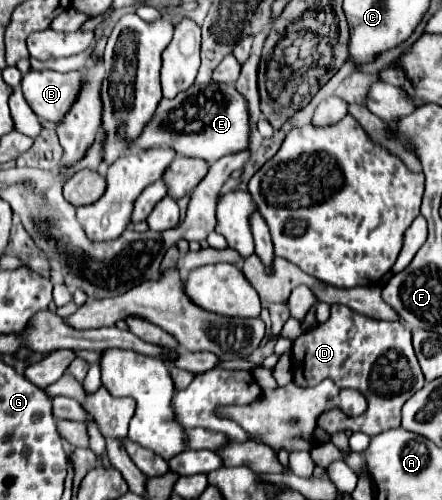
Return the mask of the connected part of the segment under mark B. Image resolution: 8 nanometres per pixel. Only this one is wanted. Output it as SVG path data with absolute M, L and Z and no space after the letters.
M29 71L23 75L21 87L29 107L45 121L61 123L65 113L77 101L85 83L85 71Z

